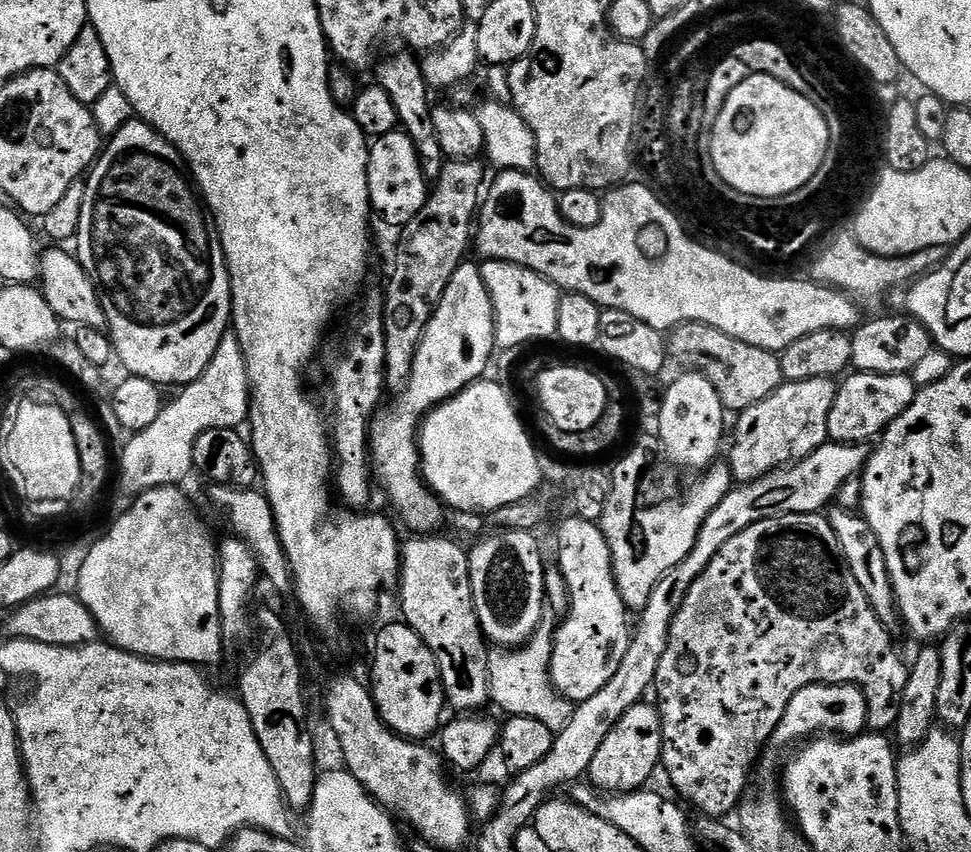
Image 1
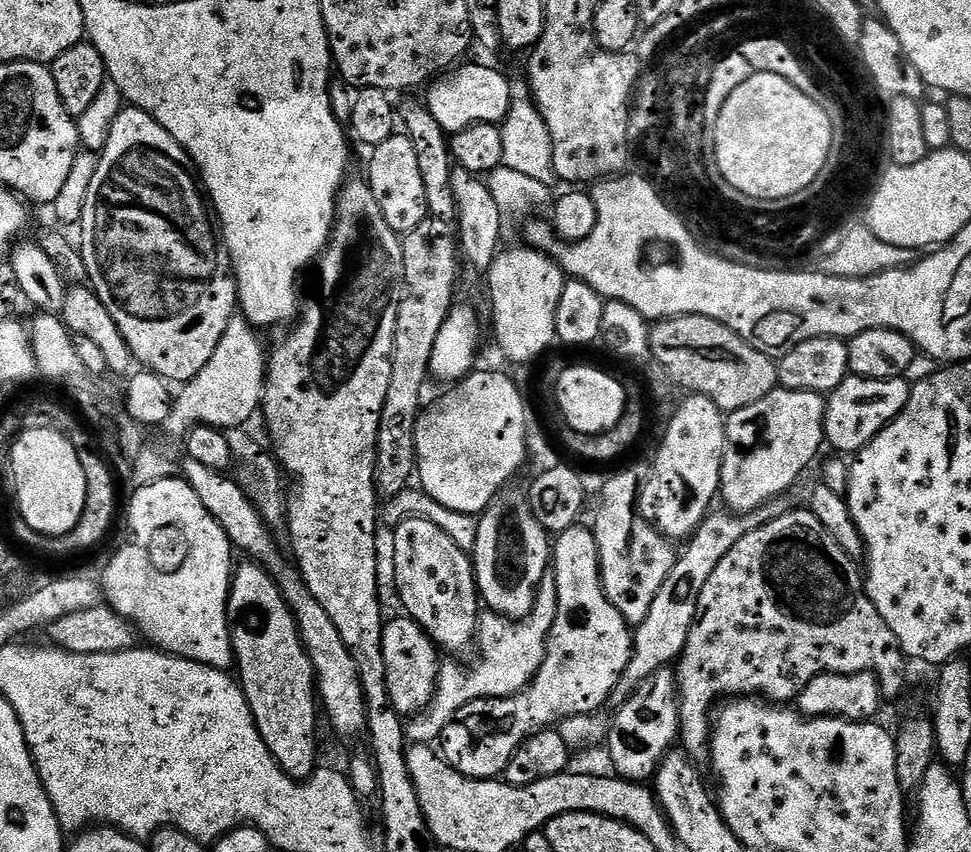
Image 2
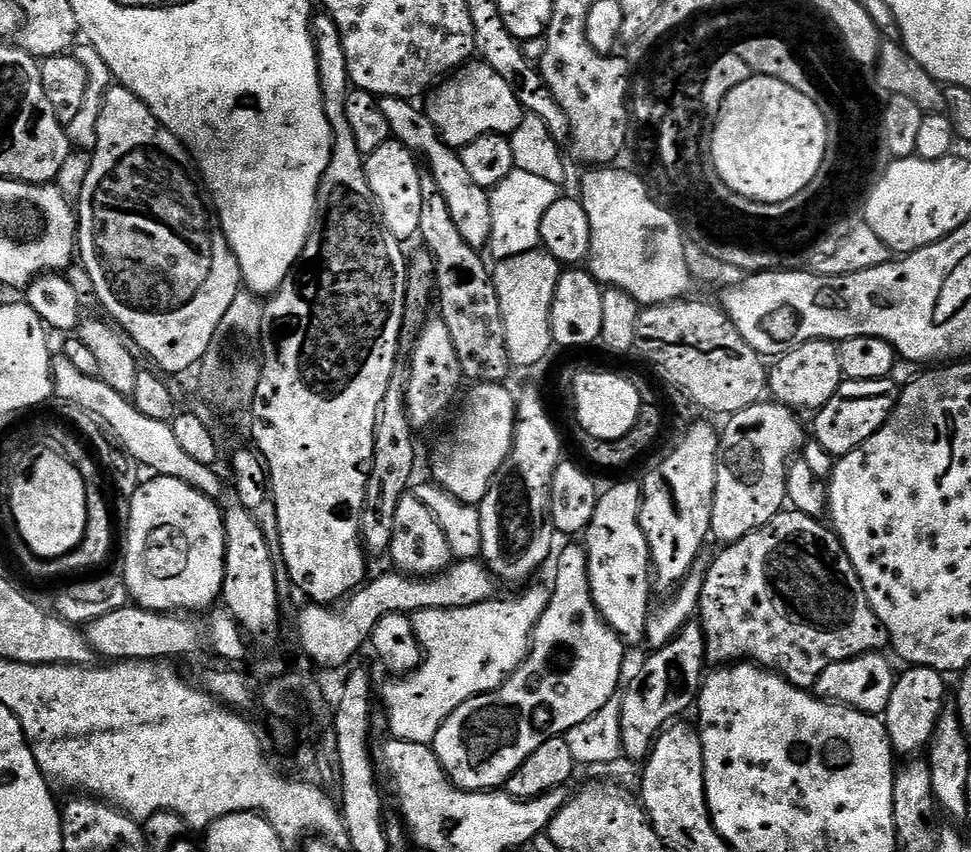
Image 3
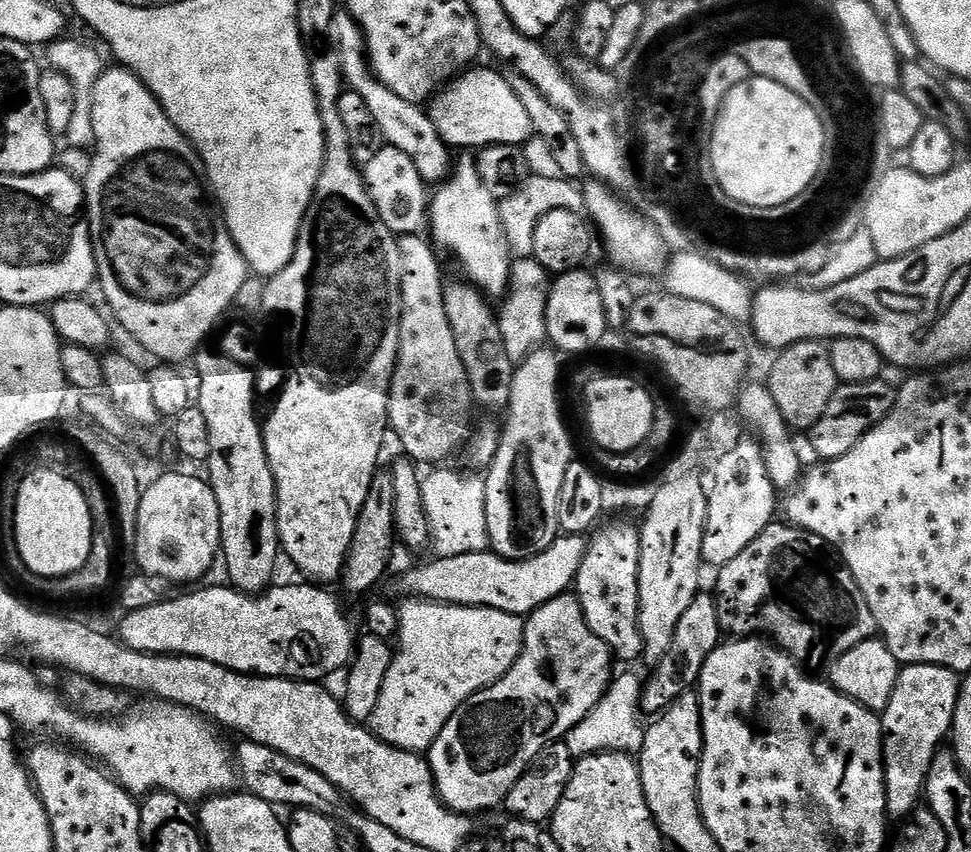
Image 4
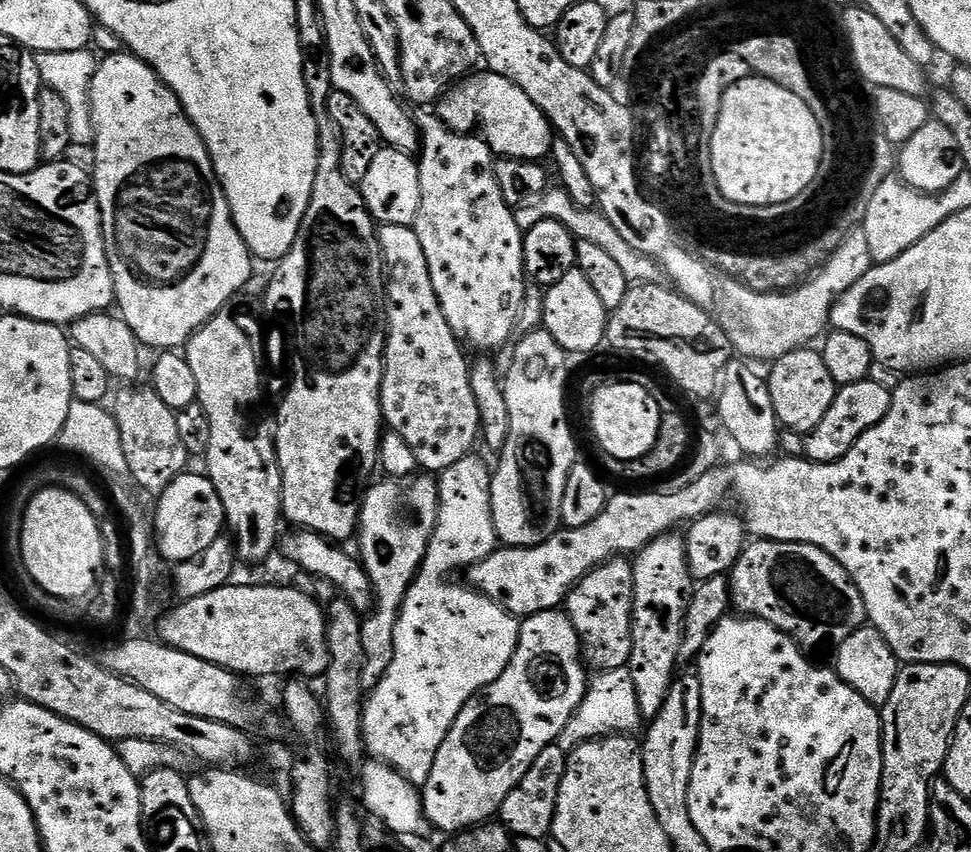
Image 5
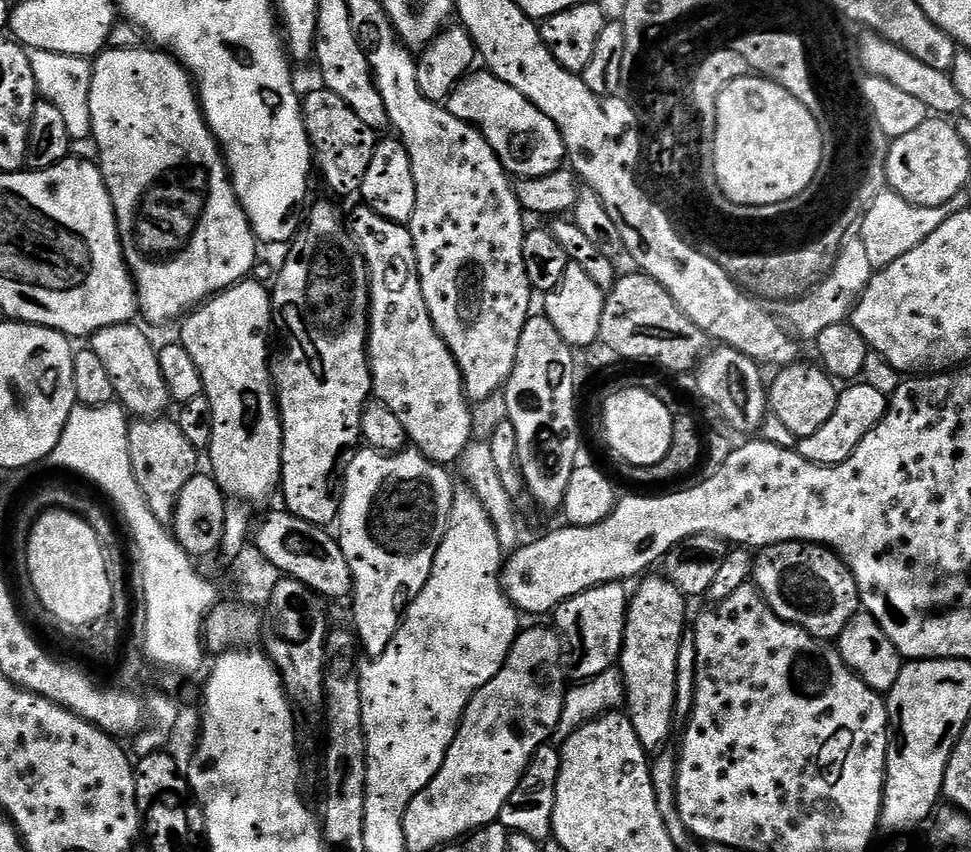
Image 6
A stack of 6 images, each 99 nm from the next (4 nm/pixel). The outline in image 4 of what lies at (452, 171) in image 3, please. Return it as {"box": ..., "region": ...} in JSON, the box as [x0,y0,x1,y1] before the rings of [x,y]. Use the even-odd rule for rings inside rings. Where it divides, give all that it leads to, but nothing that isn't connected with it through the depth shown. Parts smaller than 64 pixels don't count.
{"box":[331,10,454,186],"region":[[[346,10],[337,11],[331,26],[331,37],[334,38],[342,57],[344,83],[351,91],[362,94],[366,106],[370,106],[370,112],[374,114],[374,120],[378,122],[384,135],[385,145],[402,150],[402,154],[406,154],[406,158],[410,158],[410,162],[418,166],[418,174],[424,179],[425,185],[436,186],[447,180],[454,164],[453,153],[438,134],[438,130],[434,130],[434,122],[421,105],[398,98],[394,90],[387,88],[372,73],[372,67],[368,65],[368,47],[364,41],[364,31]]]}

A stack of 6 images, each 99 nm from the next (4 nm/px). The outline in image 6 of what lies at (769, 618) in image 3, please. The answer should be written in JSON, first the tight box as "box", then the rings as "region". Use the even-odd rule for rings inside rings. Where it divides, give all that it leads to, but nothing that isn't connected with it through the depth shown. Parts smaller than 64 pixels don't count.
{"box":[752,540,861,642],"region":[[[791,540],[759,549],[752,561],[752,579],[772,612],[825,642],[839,641],[842,630],[861,611],[860,591],[851,570],[823,544]]]}

